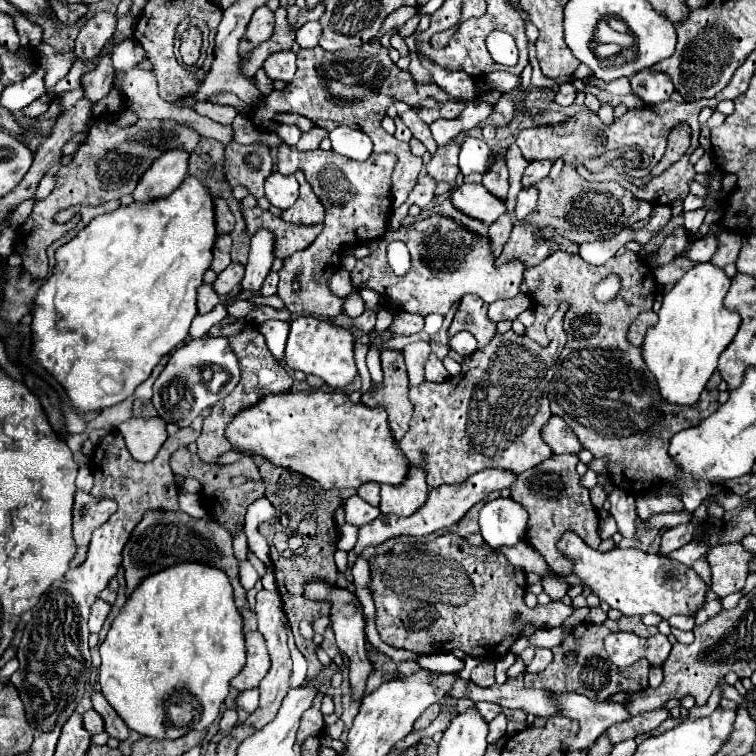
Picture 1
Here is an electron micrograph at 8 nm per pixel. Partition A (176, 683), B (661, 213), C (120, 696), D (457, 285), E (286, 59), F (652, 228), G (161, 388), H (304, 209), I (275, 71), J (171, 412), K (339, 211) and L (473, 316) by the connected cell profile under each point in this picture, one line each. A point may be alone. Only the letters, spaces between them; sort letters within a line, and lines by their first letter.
A C
B F
D
E I
G J
H
K
L

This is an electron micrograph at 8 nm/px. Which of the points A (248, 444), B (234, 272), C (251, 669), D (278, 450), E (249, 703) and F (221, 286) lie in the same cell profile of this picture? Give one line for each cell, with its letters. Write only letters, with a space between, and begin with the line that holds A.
A D
B F
C
E

